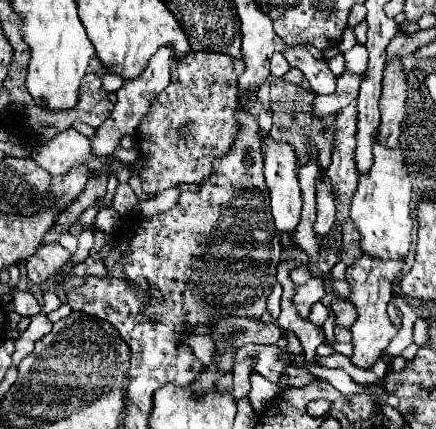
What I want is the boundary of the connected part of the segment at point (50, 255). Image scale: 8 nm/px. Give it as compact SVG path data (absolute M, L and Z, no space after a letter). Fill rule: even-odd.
M48 244L40 246L34 256L28 258L28 278L34 284L46 282L50 276L54 276L70 258L70 252L66 252L60 244Z

